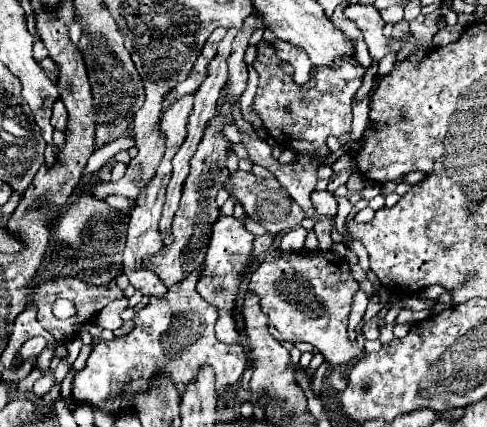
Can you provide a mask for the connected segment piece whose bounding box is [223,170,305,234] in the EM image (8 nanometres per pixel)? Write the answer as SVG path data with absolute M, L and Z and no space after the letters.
M237 170L233 174L229 174L227 182L223 184L223 188L243 204L247 216L251 216L257 224L261 224L269 234L279 234L285 230L291 230L295 226L301 224L301 220L305 218L305 212L301 210L301 206L287 194L285 188L281 188L281 184L275 178L259 178L253 172L243 172Z

